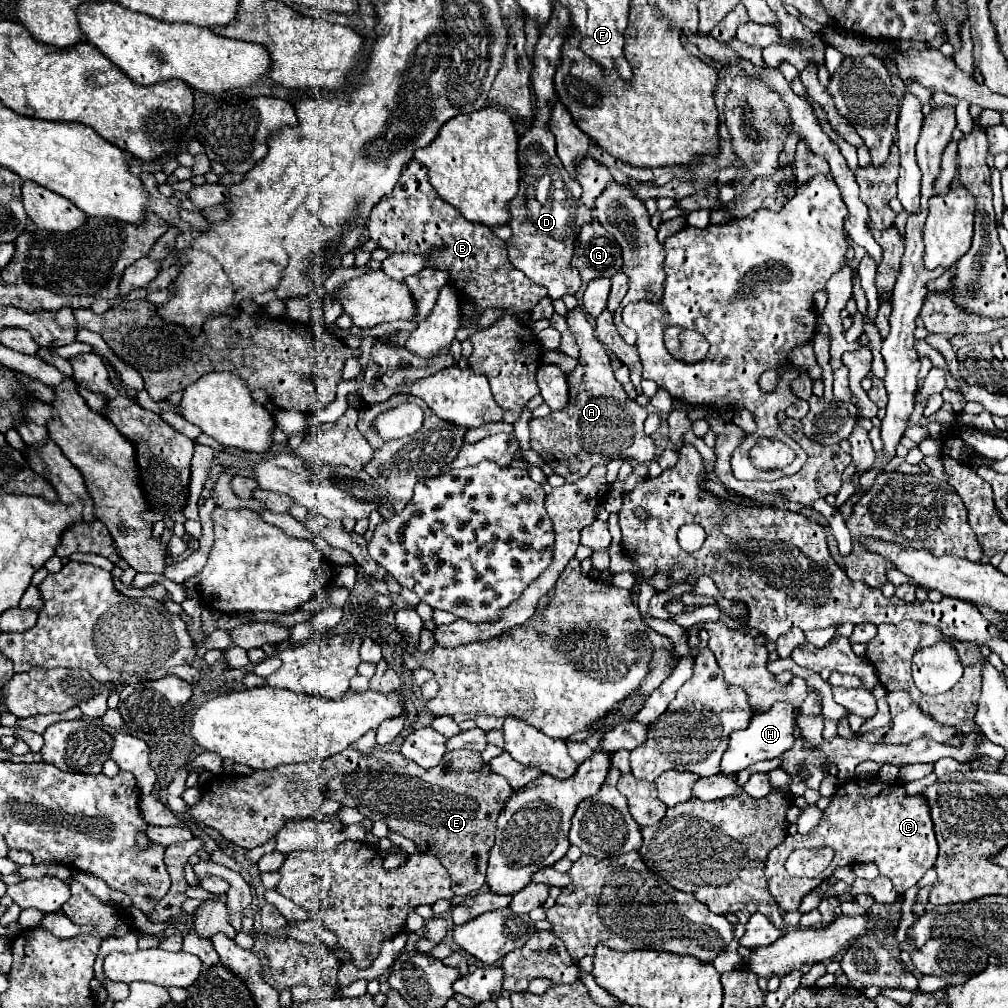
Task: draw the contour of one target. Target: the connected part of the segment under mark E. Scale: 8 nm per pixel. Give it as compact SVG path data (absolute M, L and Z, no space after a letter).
M349 746L347 750L335 754L333 758L313 762L311 766L319 778L325 798L355 808L369 820L385 822L389 830L395 830L405 838L413 840L419 850L443 858L443 866L451 874L451 890L455 896L465 898L471 892L479 892L485 886L487 854L495 842L495 820L503 810L507 798L513 794L513 790L511 786L507 786L507 780L503 776L489 772L489 764L481 760L479 752L471 750L447 752L435 768L427 770L403 758L399 752L375 748L373 752L363 754Z

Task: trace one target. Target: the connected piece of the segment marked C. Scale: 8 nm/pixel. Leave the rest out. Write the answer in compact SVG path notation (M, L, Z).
M877 778L871 780L849 780L841 784L835 792L833 802L825 808L823 822L811 834L787 834L785 842L769 854L767 860L767 884L769 892L777 900L781 908L797 908L787 906L799 904L803 898L801 882L787 882L785 862L787 856L797 848L813 848L813 846L831 846L835 850L835 858L831 866L825 870L823 878L829 878L833 870L847 864L867 864L873 862L879 868L881 876L887 876L899 894L905 894L907 888L915 886L923 874L937 860L937 840L933 832L933 822L929 816L929 806L921 794L907 796L905 786L899 782L885 784Z

